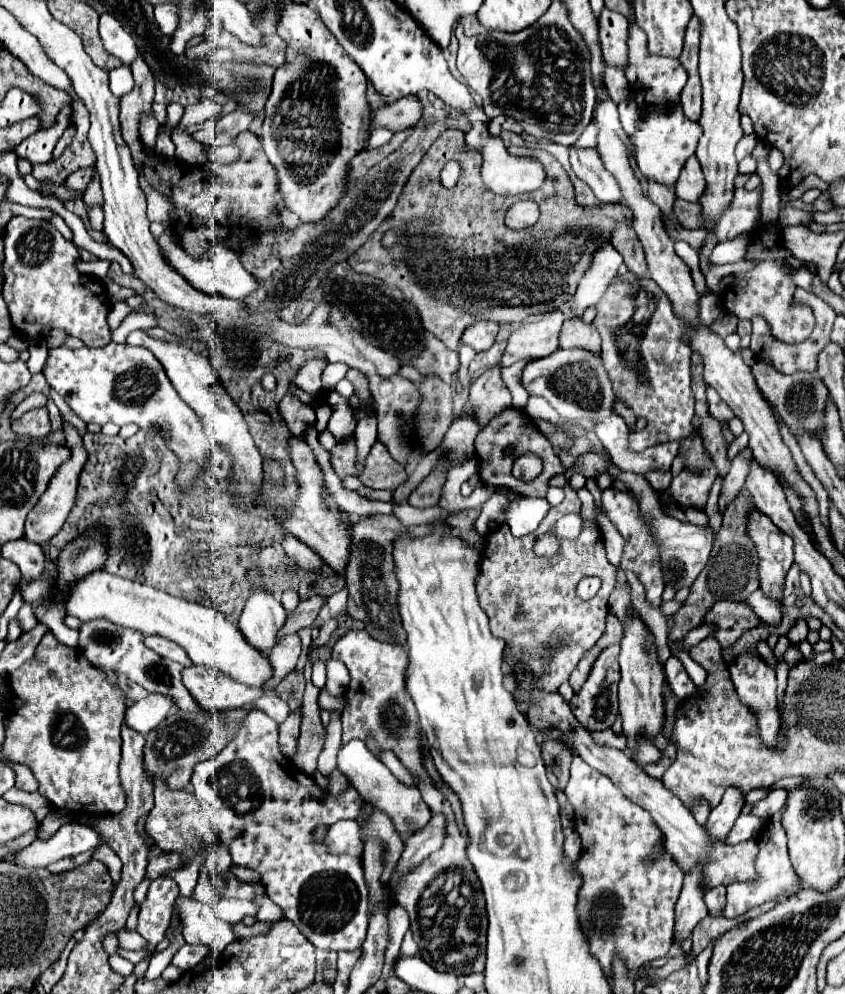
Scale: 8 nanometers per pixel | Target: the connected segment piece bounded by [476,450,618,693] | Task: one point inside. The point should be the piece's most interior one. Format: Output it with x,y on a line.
532,603

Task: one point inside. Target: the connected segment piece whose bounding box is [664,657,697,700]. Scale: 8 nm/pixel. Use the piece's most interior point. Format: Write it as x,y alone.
682,686

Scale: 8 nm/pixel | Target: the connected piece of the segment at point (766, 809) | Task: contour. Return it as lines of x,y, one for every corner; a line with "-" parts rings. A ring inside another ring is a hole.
774,789
766,799
762,799
762,801
756,803
756,807
752,809
752,815
760,815
764,819
772,817
772,813
776,813
776,811
782,809
782,805
786,801
786,795
788,795
786,789

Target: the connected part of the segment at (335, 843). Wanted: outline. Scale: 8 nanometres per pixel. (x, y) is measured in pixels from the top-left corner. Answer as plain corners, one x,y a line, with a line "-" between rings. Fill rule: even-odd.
338,821
330,827
326,837
326,847
332,855
350,855
354,859
362,857
362,839
360,827
356,821

